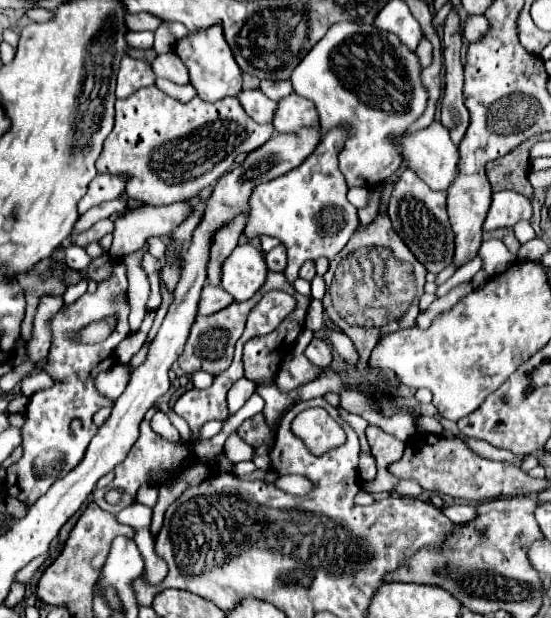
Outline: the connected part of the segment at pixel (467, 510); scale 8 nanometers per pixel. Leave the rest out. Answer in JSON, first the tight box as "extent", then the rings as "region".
{"extent":[441,505,475,523],"region":[[[449,505],[449,507],[443,507],[441,513],[451,519],[453,523],[463,523],[463,521],[469,521],[473,519],[475,515],[475,505]]]}

